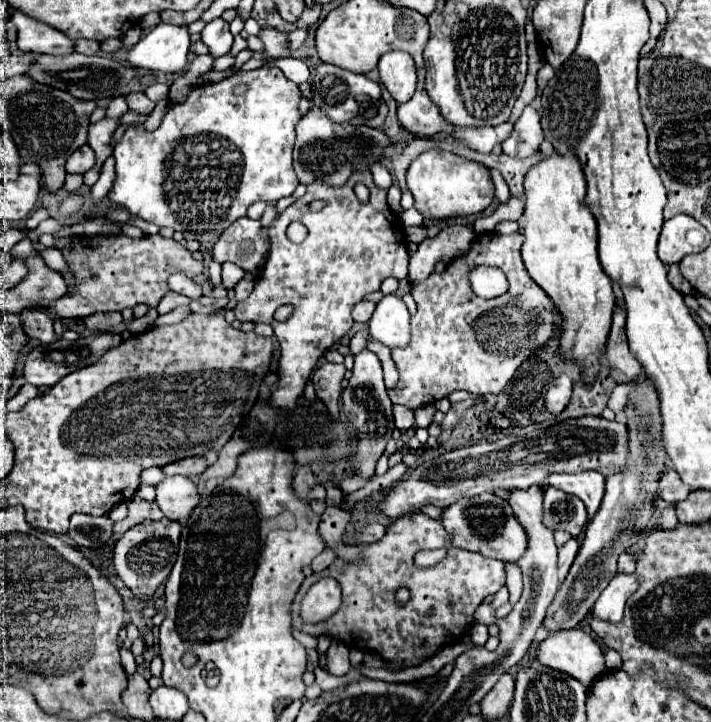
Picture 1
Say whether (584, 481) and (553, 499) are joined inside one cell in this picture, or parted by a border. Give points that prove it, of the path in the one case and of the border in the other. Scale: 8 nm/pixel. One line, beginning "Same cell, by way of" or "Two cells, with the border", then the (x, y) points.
Two cells, with the border (545, 487), (558, 488), (567, 494), (580, 498), (587, 511), (587, 524)

